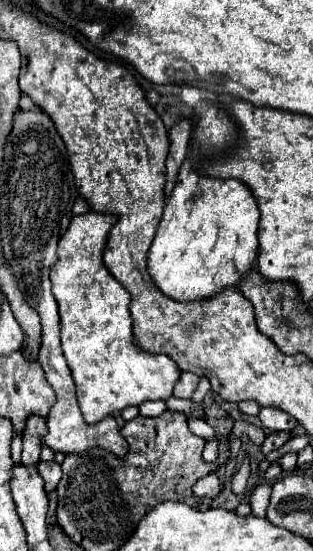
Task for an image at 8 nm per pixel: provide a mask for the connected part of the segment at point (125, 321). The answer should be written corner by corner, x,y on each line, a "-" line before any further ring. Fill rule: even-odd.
94,210
74,216
66,234
58,242
58,260
50,270
52,294
58,302
60,310
60,326
62,326
62,352
70,366
76,398
82,410
82,416
88,424
100,422
104,416
110,416
124,406
140,406
146,400
168,400
172,396
174,382
180,376
180,368
166,354
146,354
146,350
138,350
134,346
132,318
128,314
130,294
114,280
106,264
102,262
102,254
108,242
110,226
114,226
114,214
98,214

